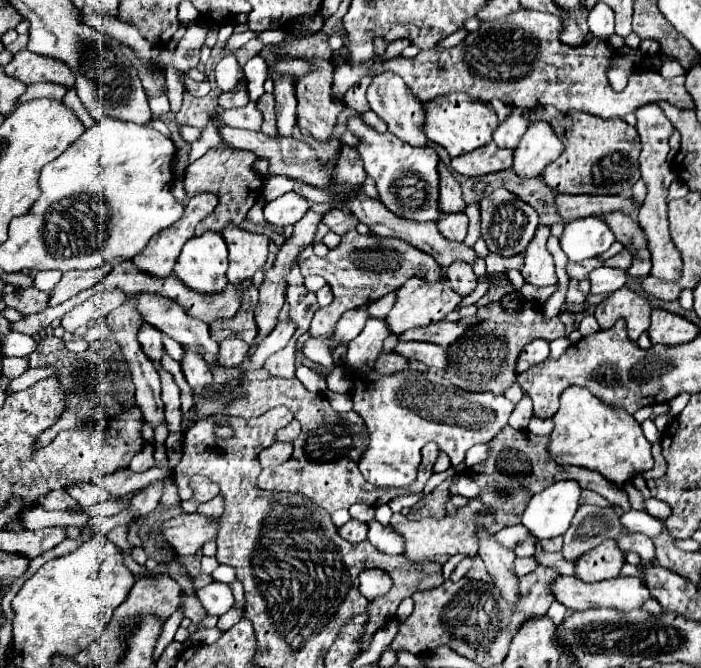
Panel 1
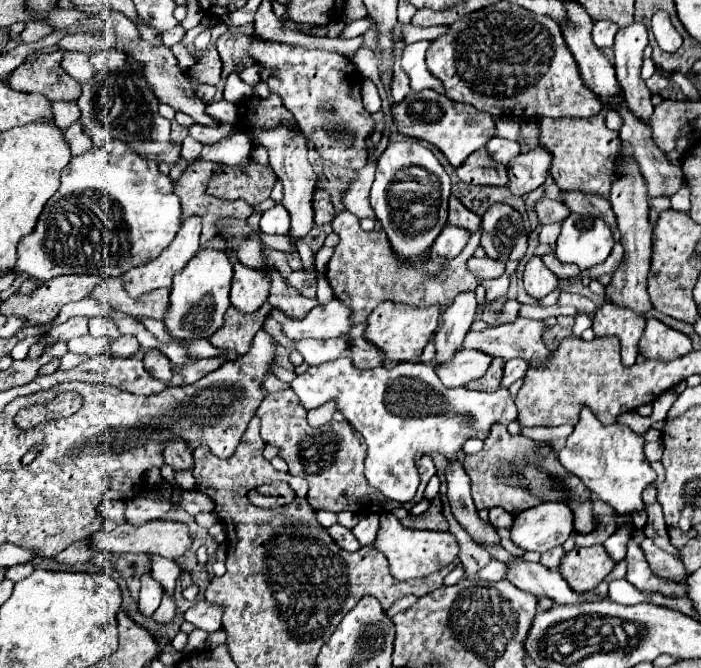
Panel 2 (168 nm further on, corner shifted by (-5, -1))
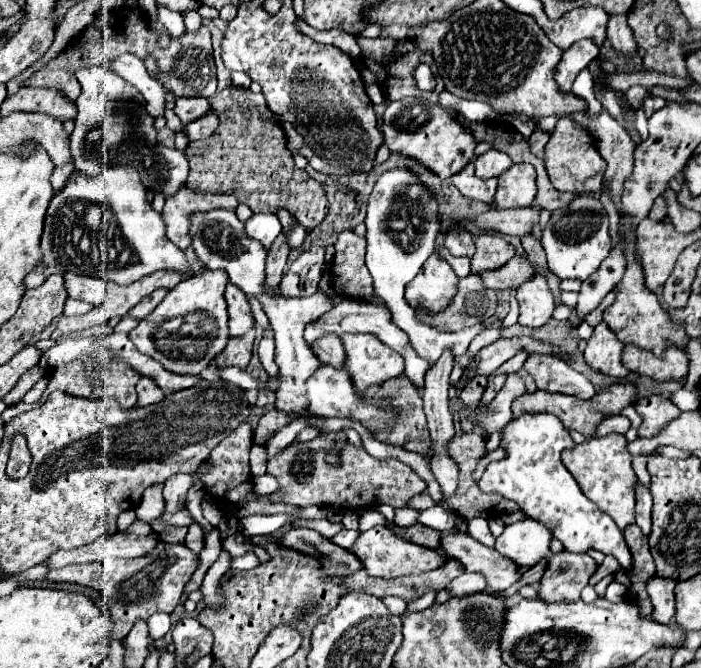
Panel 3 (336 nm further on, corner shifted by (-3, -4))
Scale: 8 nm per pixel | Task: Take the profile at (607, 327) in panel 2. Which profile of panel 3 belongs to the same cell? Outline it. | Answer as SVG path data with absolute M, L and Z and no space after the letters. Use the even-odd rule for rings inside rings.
M600 322L588 340L584 358L598 372L604 372L612 378L626 378L628 370L622 364L622 350L624 342L620 342L618 336L604 322Z

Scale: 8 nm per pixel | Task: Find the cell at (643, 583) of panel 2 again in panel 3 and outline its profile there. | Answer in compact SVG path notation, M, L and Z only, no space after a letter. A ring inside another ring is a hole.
M524 414L522 418L514 418L510 422L510 426L506 426L504 430L504 438L502 438L502 446L506 450L506 456L502 460L496 460L496 462L490 462L478 482L480 490L482 492L496 492L496 494L502 494L504 498L510 498L514 502L520 504L522 512L526 516L532 516L532 518L542 518L542 522L546 522L546 526L550 526L556 534L556 538L564 544L564 548L568 552L586 552L590 548L594 550L608 550L612 556L618 558L620 566L624 570L632 570L632 564L634 564L634 558L630 554L630 548L626 546L626 540L624 540L624 532L614 524L614 520L604 514L602 510L598 510L598 506L594 506L594 502L590 502L578 482L574 482L572 474L566 470L566 466L560 462L560 454L566 450L566 448L572 448L574 442L570 438L570 432L562 426L562 422L552 416L552 414Z

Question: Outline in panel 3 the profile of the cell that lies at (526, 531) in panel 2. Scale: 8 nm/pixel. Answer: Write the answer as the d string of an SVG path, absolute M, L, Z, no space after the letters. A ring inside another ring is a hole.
M524 518L514 524L508 524L500 538L496 538L496 550L502 556L508 556L510 560L524 566L534 566L542 558L548 558L550 542L554 538L554 532L544 526L540 520Z

